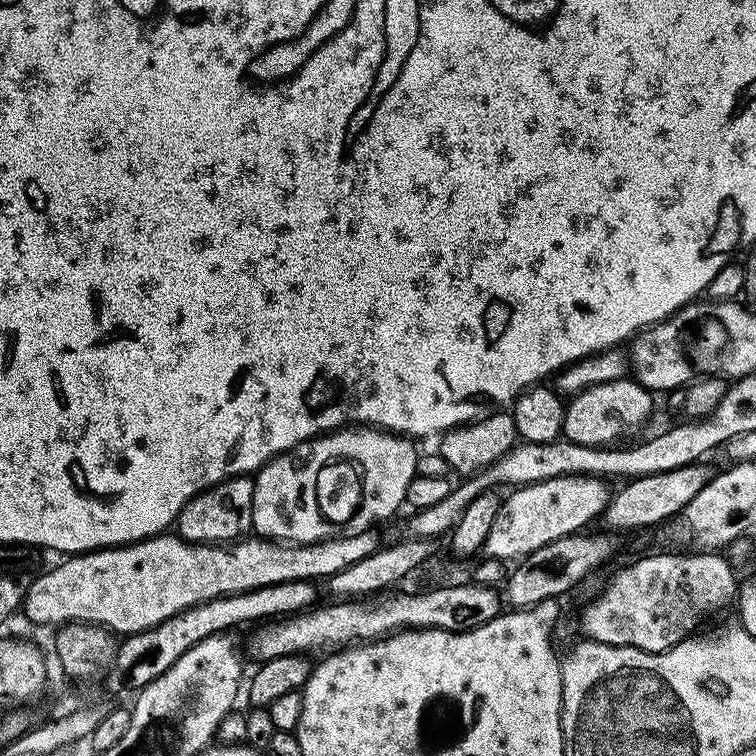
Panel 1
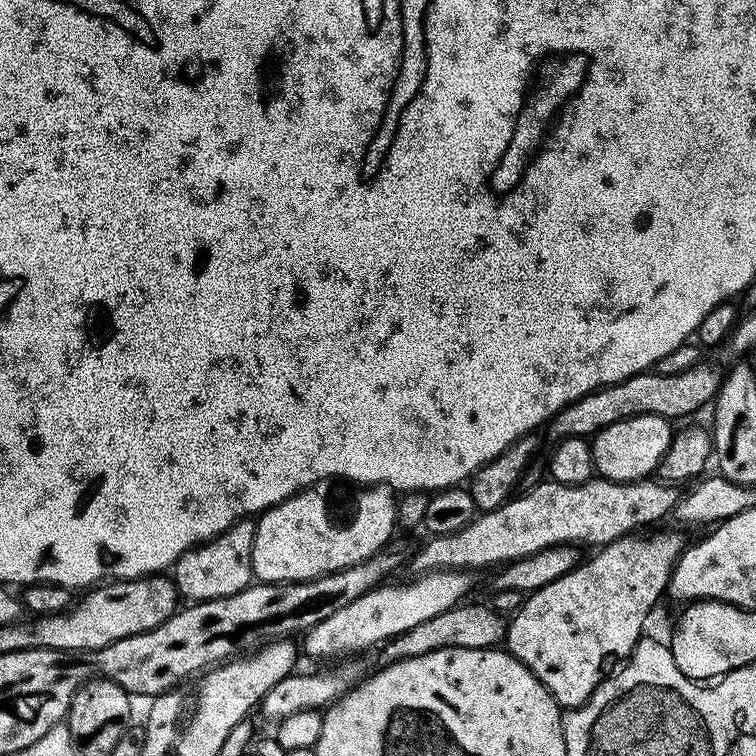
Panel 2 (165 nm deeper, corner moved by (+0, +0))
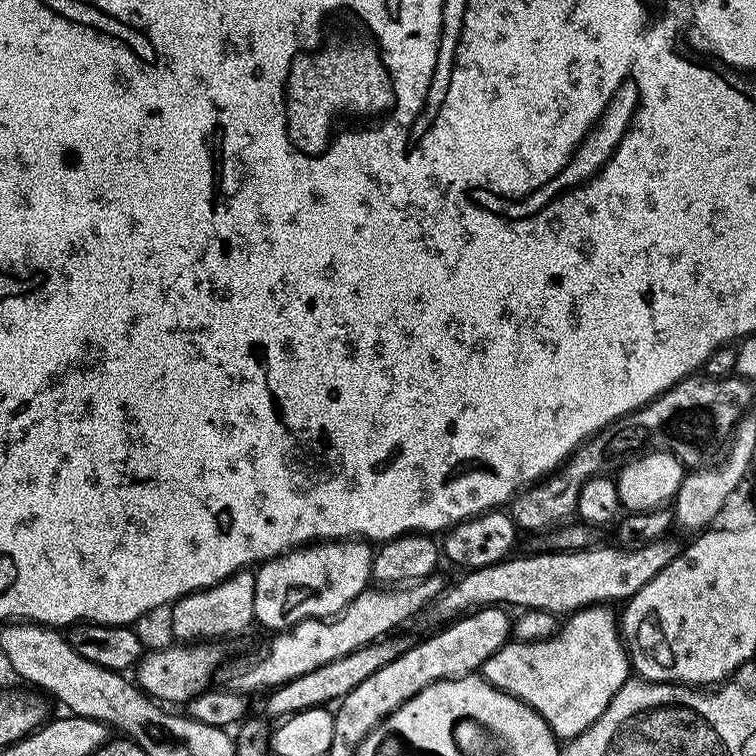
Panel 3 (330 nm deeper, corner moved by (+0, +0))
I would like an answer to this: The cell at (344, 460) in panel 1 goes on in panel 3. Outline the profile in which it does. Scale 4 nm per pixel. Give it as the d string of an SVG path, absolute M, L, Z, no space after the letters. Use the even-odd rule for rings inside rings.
M359 538L346 540L322 540L293 548L275 556L273 560L265 560L255 569L256 589L254 590L255 623L269 628L269 633L279 634L293 628L303 620L323 620L331 618L342 611L358 594L369 587L372 580L372 557L374 548L371 543Z

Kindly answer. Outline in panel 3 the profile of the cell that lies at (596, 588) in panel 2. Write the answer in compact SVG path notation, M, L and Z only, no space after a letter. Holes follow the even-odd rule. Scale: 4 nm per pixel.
M593 604L591 608L579 608L577 612L571 613L567 617L568 620L559 625L558 630L548 640L535 640L534 642L522 642L515 638L509 639L508 643L503 644L490 658L486 658L482 675L485 680L489 680L498 690L502 690L506 694L510 694L514 698L518 698L523 704L529 704L533 710L546 722L546 726L550 726L552 733L556 735L556 739L561 742L573 740L578 734L582 734L592 725L598 718L602 718L602 710L606 710L606 706L610 706L610 698L614 698L614 694L618 694L618 690L622 690L622 686L630 679L630 661L628 659L628 650L624 647L624 638L618 623L617 613L612 613L611 607L603 604Z

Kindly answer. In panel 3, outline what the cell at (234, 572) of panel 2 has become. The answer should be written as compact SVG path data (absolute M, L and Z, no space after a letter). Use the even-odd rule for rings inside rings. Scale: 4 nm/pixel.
M241 570L214 586L191 592L181 600L175 600L167 613L168 624L172 627L171 639L176 642L224 642L227 641L227 636L242 635L248 627L253 627L256 618L255 589L255 571Z

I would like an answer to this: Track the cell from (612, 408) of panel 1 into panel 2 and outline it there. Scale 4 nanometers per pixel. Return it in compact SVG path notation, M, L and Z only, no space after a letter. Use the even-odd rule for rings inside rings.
M656 415L626 417L606 426L590 440L595 475L619 484L649 479L672 445L674 428L671 426L667 419Z

